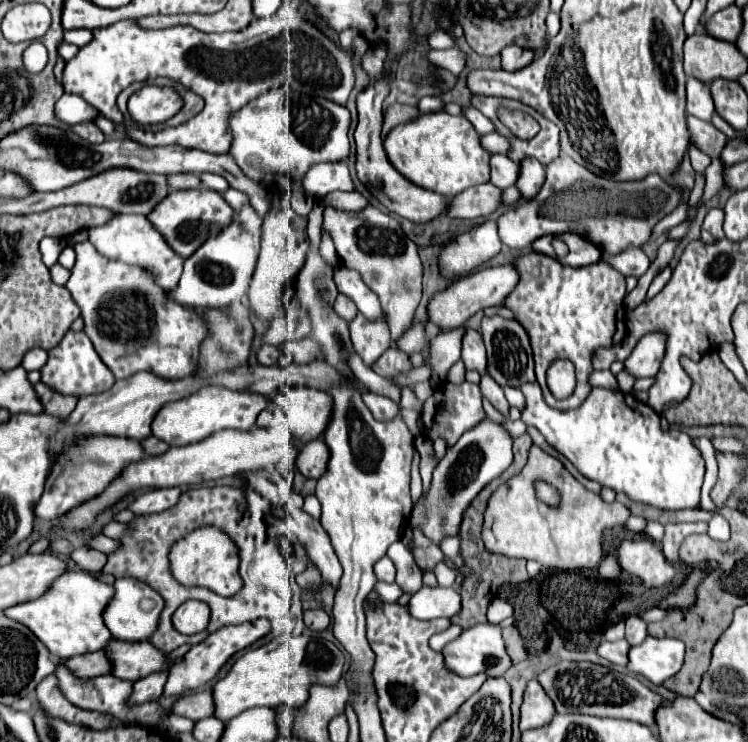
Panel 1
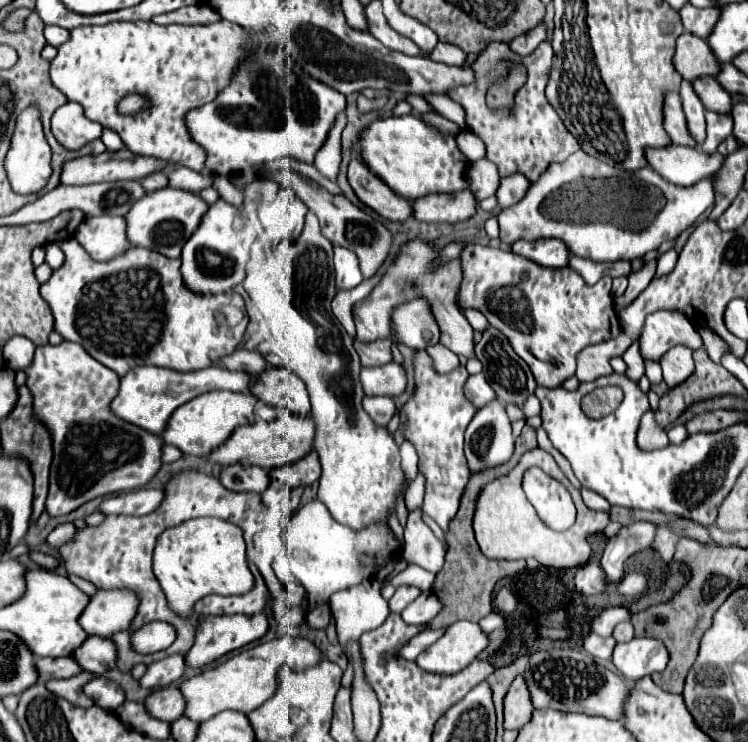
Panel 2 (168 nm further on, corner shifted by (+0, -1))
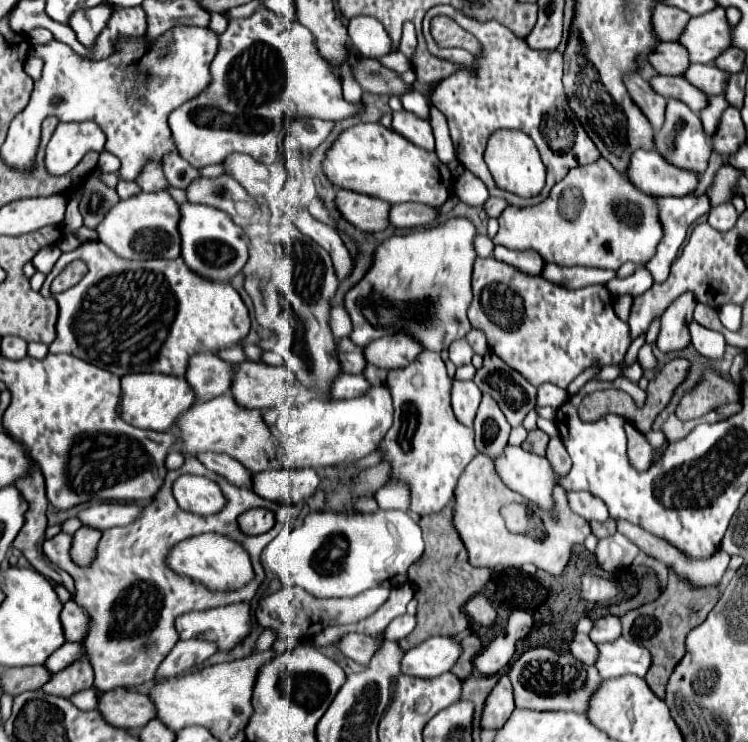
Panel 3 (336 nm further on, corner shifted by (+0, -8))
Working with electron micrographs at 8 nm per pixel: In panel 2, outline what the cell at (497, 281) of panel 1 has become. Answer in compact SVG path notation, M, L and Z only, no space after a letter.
M424 296L400 304L394 310L392 322L396 330L392 340L398 340L398 344L422 350L430 344L440 342L440 328L432 314L432 304Z

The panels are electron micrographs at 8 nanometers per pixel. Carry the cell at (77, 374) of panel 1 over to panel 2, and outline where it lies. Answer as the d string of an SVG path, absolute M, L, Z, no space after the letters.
M64 340L58 346L40 346L34 354L34 362L24 370L28 374L26 386L34 396L34 414L38 420L46 422L52 438L54 438L54 460L52 462L68 462L60 468L54 468L50 474L50 492L46 498L46 512L48 516L66 516L80 508L82 504L116 492L136 490L142 488L152 480L152 476L160 468L160 448L162 440L146 430L138 430L138 426L126 424L110 412L110 400L116 396L118 390L118 374L108 370L104 364L94 360L84 346L76 342Z

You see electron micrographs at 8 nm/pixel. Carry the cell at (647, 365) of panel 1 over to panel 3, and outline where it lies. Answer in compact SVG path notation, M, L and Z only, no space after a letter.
M682 293L672 305L662 313L662 329L656 339L660 351L678 351L690 343L688 325L696 307L696 297L692 293Z

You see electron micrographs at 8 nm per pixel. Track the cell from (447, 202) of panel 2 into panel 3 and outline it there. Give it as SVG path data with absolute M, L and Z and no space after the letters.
M392 205L390 207L390 225L400 229L410 229L418 225L428 225L436 217L436 209L428 205Z

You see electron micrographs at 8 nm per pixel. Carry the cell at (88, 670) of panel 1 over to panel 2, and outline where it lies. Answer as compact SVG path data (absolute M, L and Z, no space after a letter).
M72 656L64 658L36 658L36 668L40 674L40 680L52 680L52 678L72 678L82 672L80 664Z

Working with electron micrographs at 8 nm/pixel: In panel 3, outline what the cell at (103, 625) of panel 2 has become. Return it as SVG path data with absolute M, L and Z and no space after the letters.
M66 601L60 611L60 623L64 629L66 641L80 641L88 635L88 615L74 601Z

